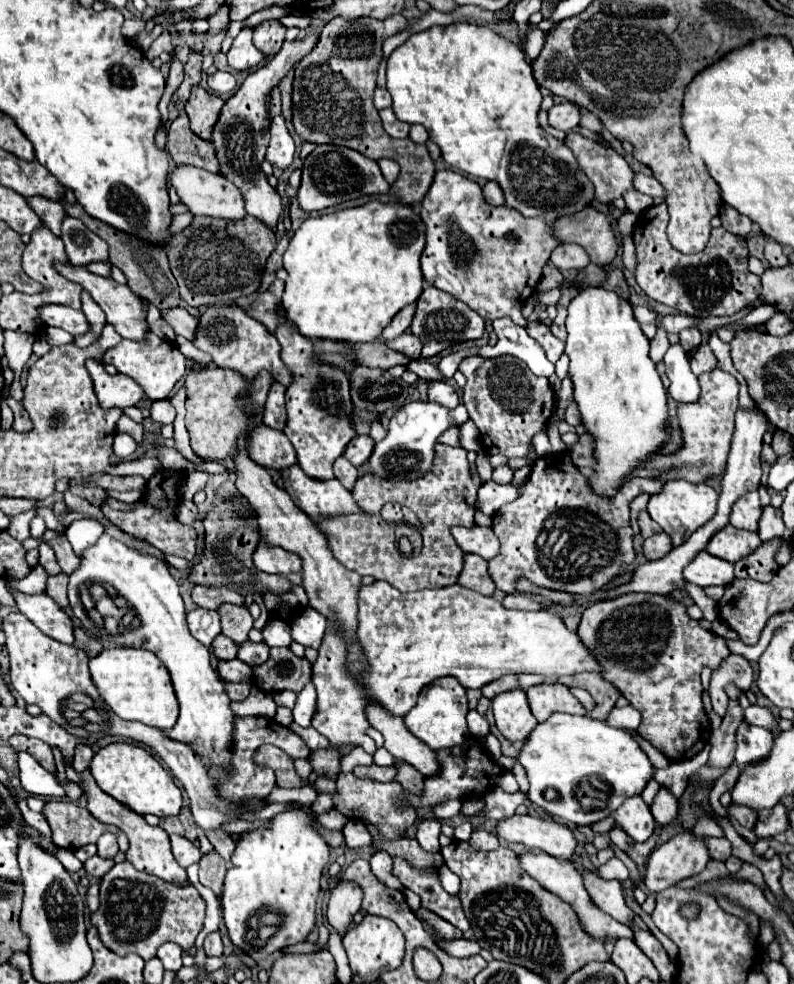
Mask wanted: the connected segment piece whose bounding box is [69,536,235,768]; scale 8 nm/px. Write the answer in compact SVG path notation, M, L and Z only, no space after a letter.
M101 536L95 546L87 548L81 556L81 566L69 576L69 602L73 614L83 620L87 612L81 604L79 588L87 582L103 584L115 588L119 596L123 596L129 606L135 610L139 626L129 628L123 634L107 636L107 640L129 646L129 648L145 648L161 658L165 668L169 670L177 700L179 700L179 720L169 730L173 740L193 744L193 750L201 756L209 756L213 764L229 768L229 750L231 750L231 732L235 714L229 708L229 698L223 688L223 680L215 674L215 666L211 662L211 652L199 640L195 640L185 622L185 608L179 594L179 586L175 578L169 574L167 566L151 556L143 556L137 550L121 544L111 536Z

